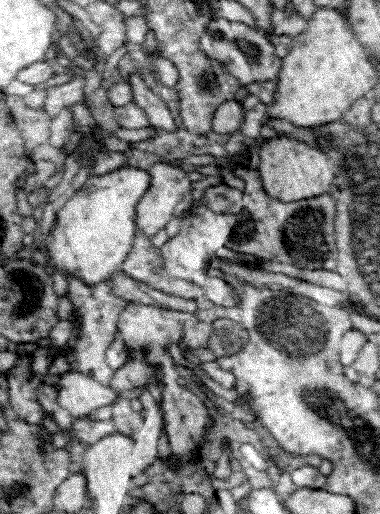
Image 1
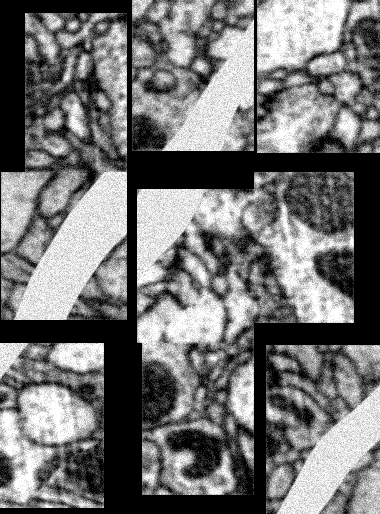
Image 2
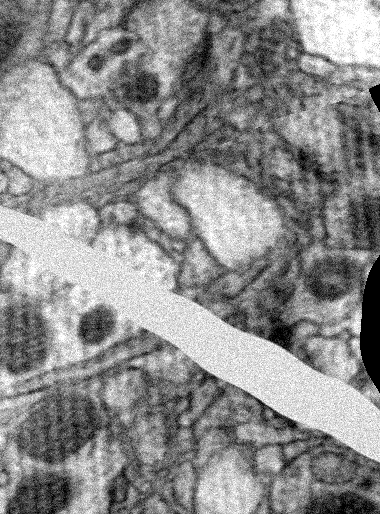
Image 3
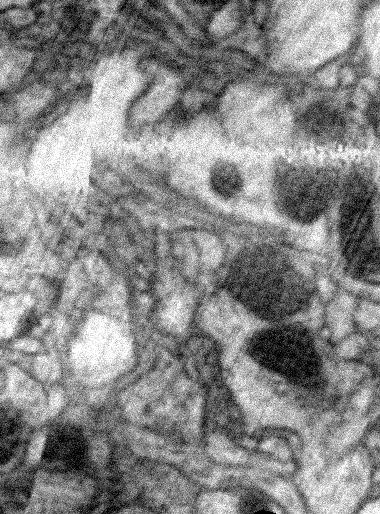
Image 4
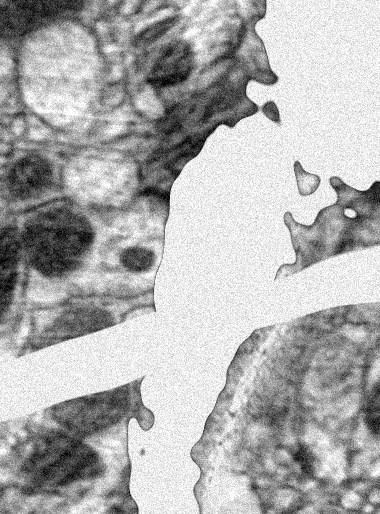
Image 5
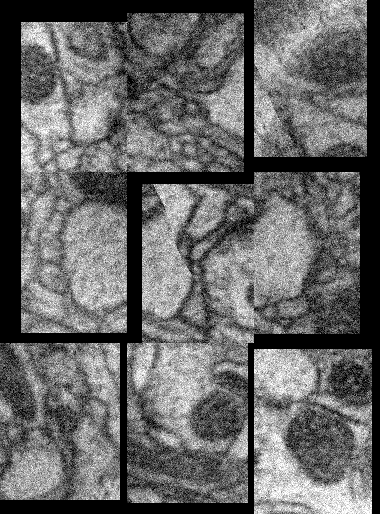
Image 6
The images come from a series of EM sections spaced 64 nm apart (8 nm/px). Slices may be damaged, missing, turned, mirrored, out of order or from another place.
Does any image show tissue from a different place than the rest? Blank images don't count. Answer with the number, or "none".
none

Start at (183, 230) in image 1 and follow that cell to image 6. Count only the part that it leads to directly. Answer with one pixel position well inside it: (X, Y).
(299, 453)

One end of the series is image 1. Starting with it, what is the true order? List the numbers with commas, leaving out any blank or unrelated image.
1, 2, 3, 4, 5, 6

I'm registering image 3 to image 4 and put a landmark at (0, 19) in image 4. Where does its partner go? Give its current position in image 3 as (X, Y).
(330, 69)

